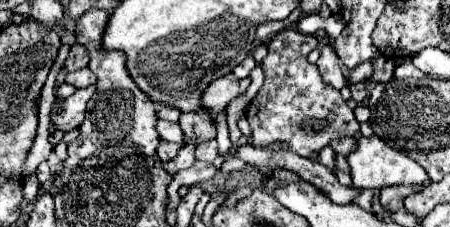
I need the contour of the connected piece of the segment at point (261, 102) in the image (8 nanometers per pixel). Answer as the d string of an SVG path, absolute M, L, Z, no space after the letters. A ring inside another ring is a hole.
M282 30L282 36L276 34L270 44L268 44L268 56L260 62L260 68L264 72L264 86L256 94L254 102L250 104L250 114L246 114L250 128L252 128L252 146L256 148L270 148L274 142L286 144L292 152L300 156L310 156L312 152L324 148L330 144L330 140L344 138L344 136L354 136L360 132L360 124L354 118L354 112L348 108L346 100L336 92L334 88L328 88L324 80L320 80L320 72L314 64L308 62L308 54L318 46L318 38L312 34L302 34L298 30ZM304 120L326 120L326 126L320 132L308 132L302 122Z

